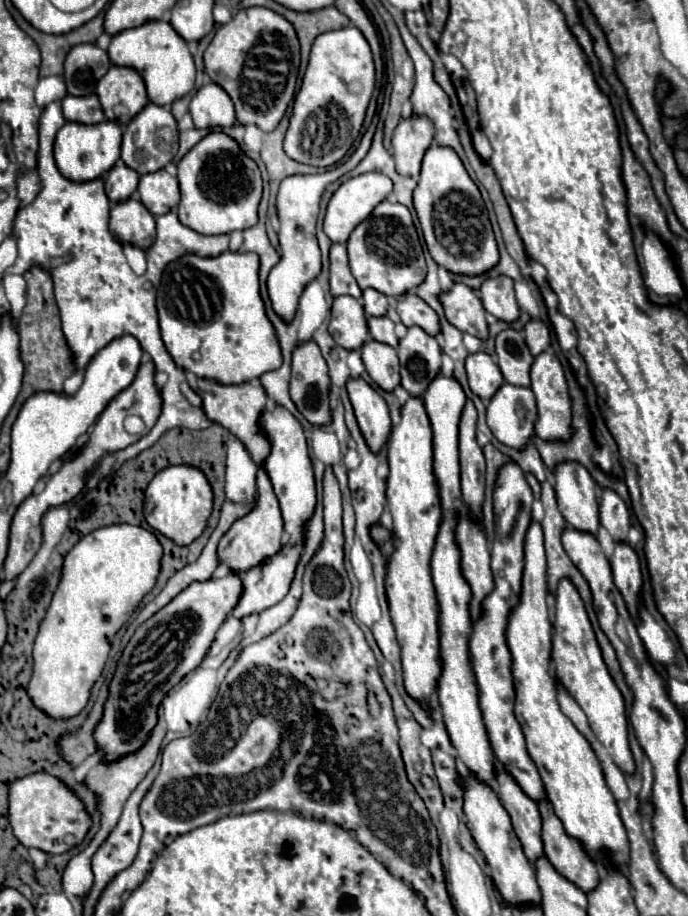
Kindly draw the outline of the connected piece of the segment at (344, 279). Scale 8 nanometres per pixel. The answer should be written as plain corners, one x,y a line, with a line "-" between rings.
331,244
331,252
329,252
329,284
331,284
331,294
333,296
341,296
341,294
349,294
353,298
361,298
361,288
357,284
357,280
353,278
351,270
349,270
349,262
347,262
347,252
345,252
345,244

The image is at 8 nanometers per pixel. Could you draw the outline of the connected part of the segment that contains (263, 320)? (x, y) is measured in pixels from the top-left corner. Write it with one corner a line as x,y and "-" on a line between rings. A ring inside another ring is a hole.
227,250
207,258
183,254
169,262
157,290
157,312
167,352
179,368
187,368
195,376
211,376
221,384
241,384
279,368
283,362
275,328
265,314
265,304
259,292
259,256
255,252

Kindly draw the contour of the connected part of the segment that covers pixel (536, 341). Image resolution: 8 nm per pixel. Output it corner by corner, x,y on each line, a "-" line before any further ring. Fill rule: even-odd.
529,320
525,324
525,340
533,356
549,346
549,328
541,320

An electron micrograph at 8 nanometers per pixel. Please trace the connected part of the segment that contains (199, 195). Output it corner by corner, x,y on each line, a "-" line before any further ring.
219,130
209,132
179,160
177,170
177,180
181,186
177,216
183,224
203,234
229,234
233,230
247,230
257,224
257,206
261,200
261,172
231,136

